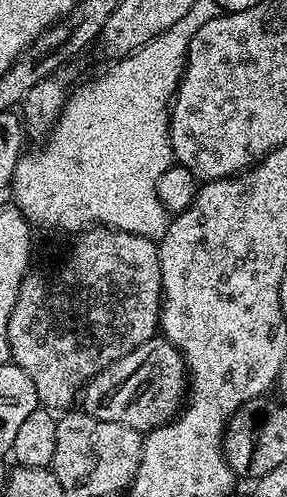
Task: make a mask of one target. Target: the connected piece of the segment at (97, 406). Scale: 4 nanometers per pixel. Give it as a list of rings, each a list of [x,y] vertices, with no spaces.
[[[153,338],[118,358],[84,385],[82,411],[102,422],[118,422],[147,434],[169,423],[181,411],[189,388],[184,357],[170,341]]]

